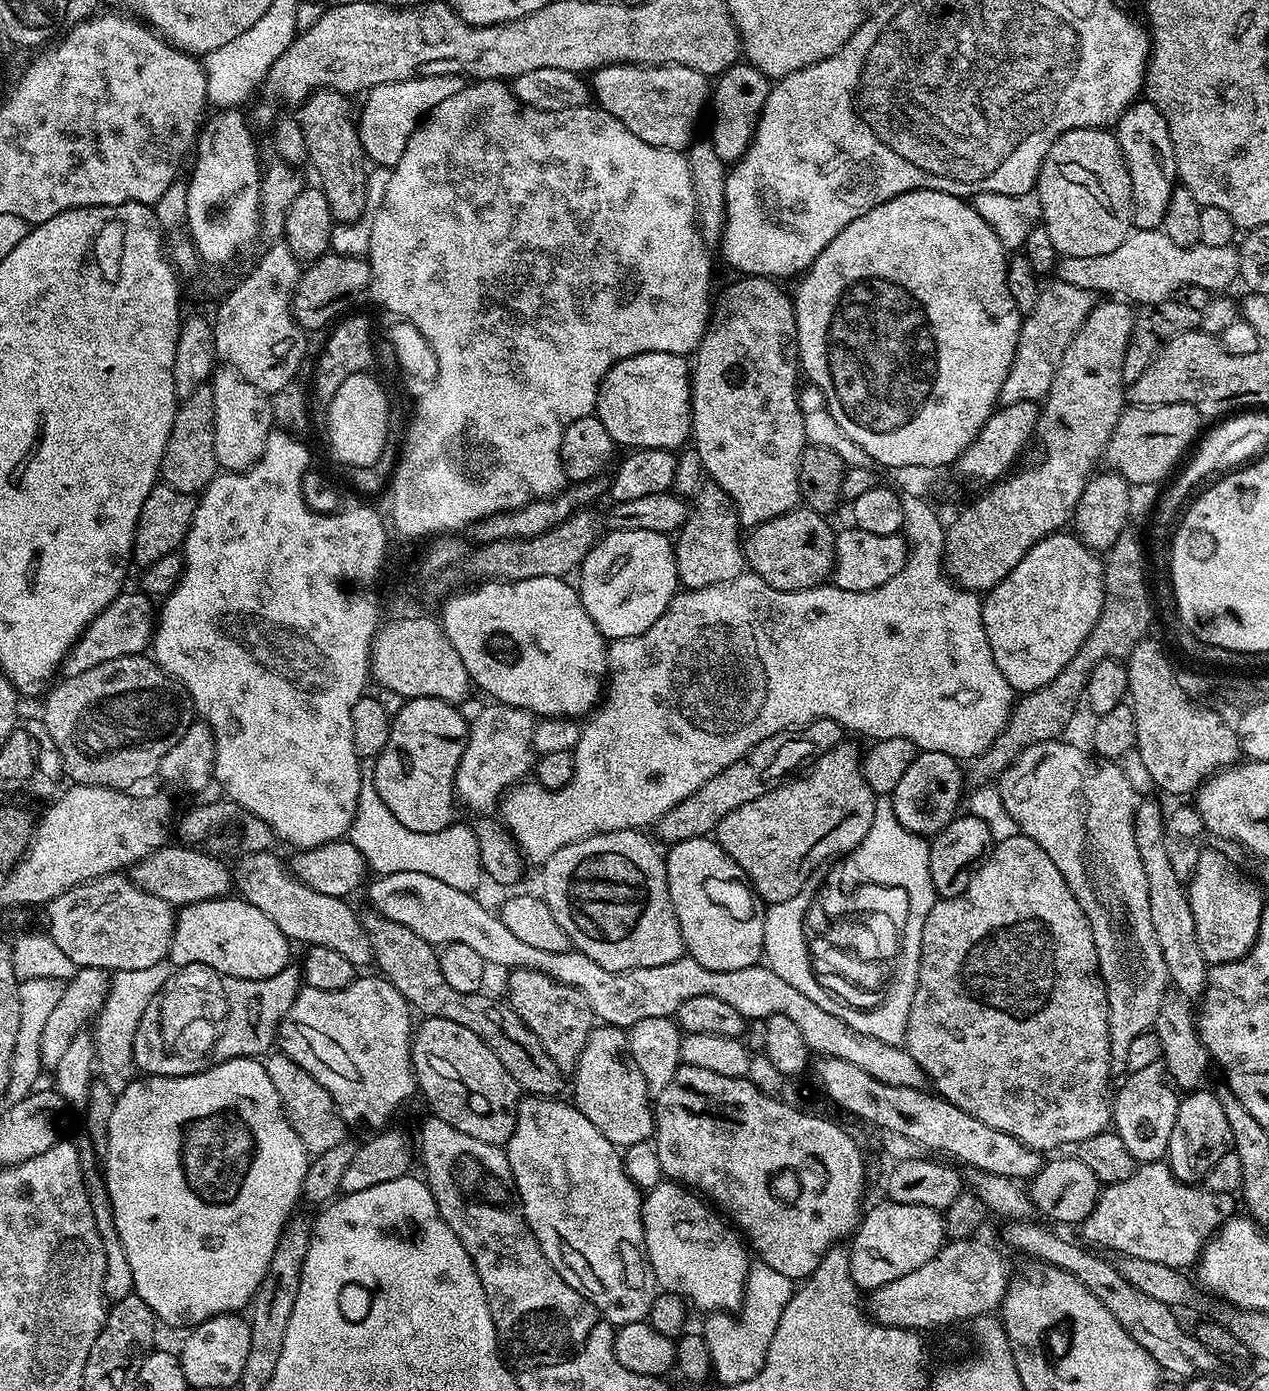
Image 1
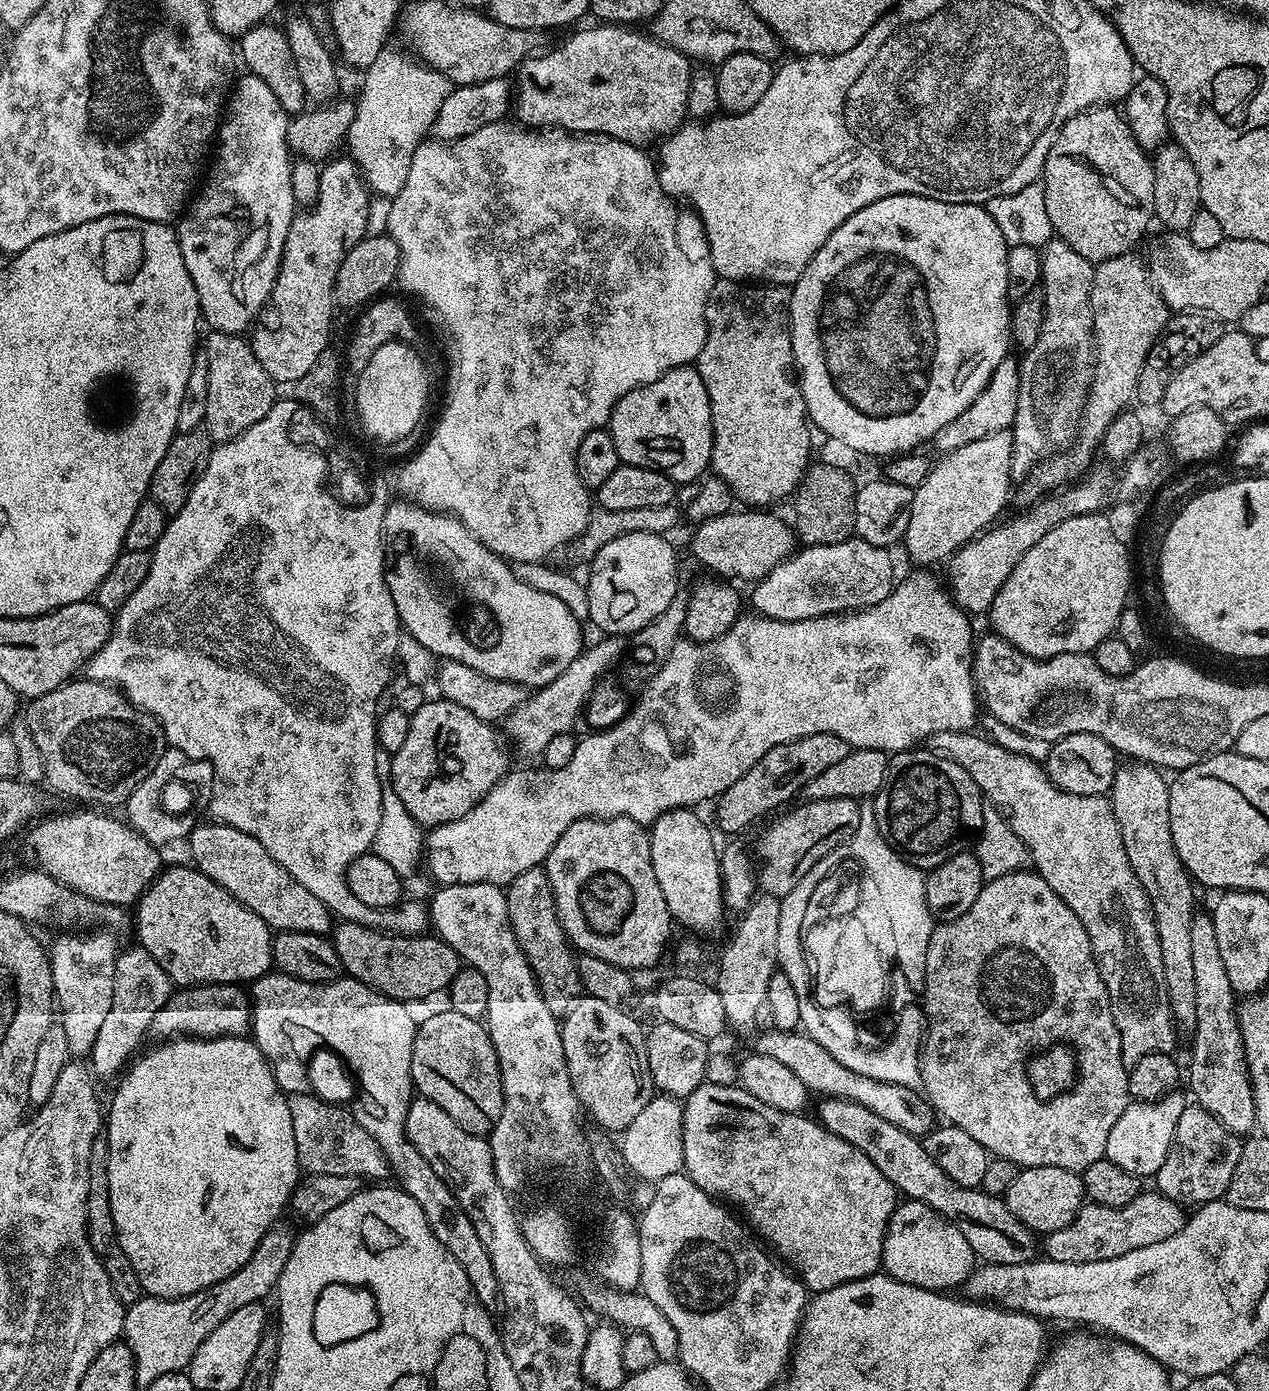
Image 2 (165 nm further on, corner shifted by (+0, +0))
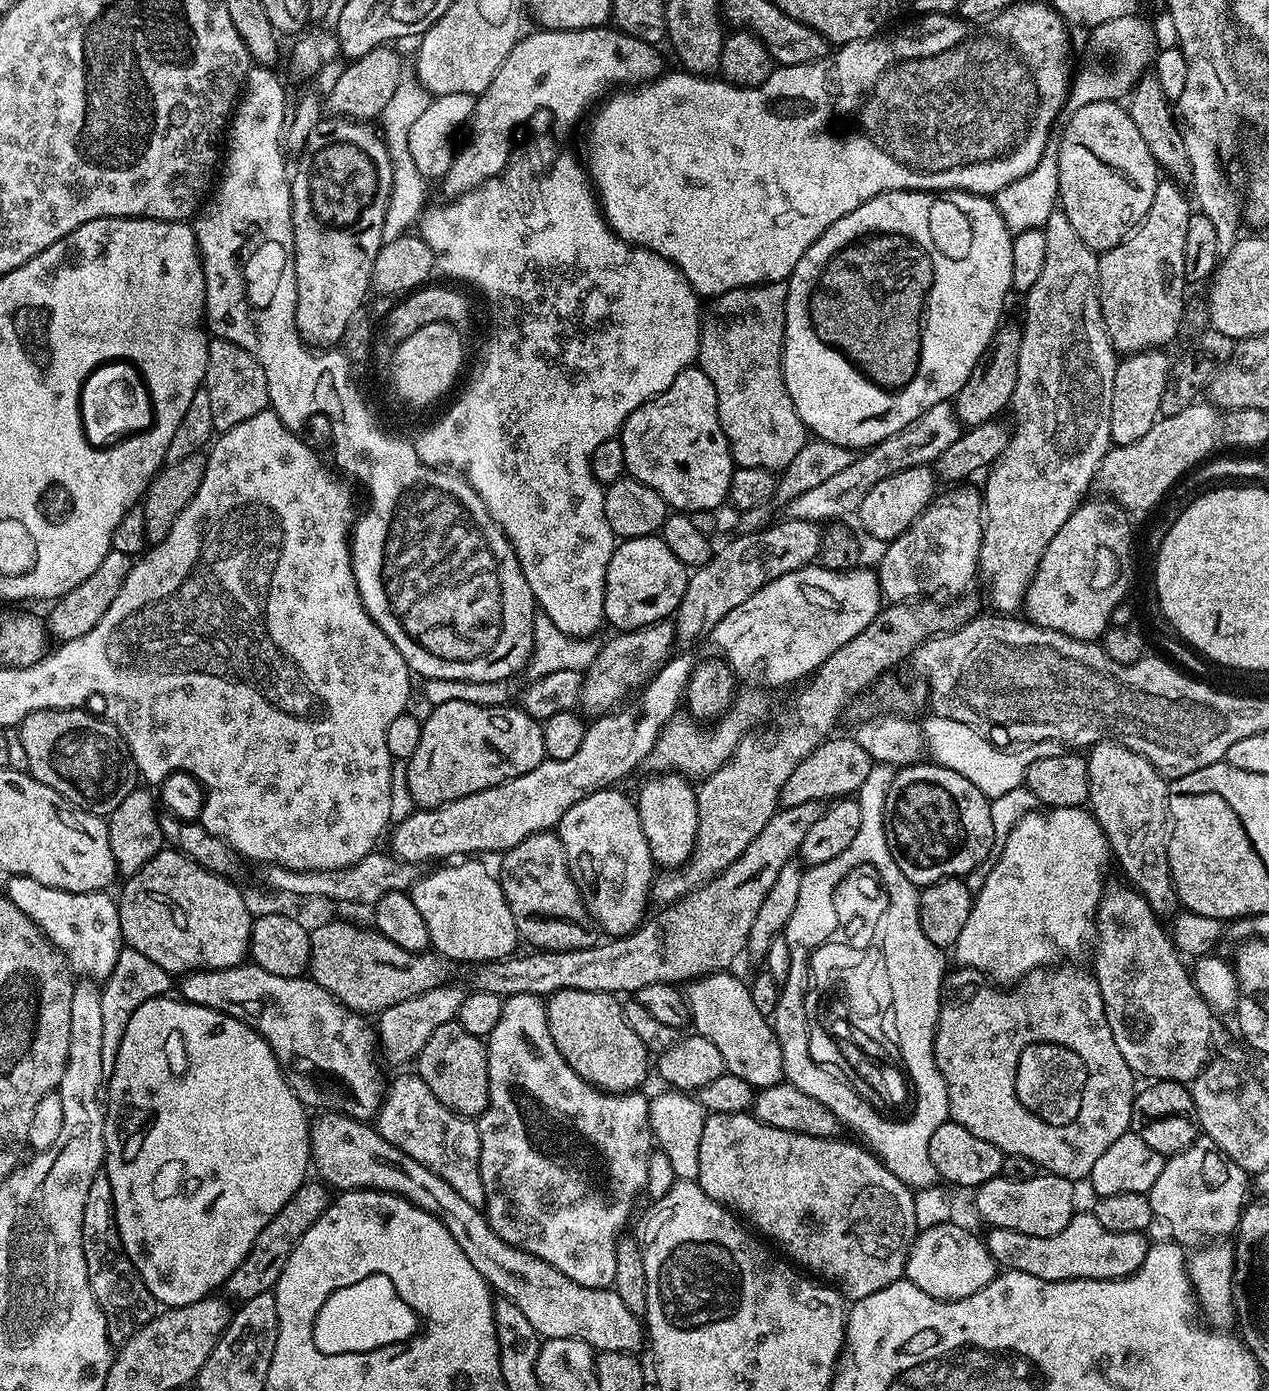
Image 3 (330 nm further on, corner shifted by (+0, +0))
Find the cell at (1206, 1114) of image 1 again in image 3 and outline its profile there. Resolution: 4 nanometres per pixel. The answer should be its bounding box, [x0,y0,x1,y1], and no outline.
[1147,1135,1249,1250]

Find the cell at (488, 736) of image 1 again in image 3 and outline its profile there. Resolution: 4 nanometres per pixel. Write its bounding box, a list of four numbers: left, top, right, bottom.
[579,619,676,718]

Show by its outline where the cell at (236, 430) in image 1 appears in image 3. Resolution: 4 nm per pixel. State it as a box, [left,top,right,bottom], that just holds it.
[204,337,269,433]

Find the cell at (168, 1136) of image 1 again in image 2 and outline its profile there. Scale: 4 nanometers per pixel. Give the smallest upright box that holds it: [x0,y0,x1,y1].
[106,1036,302,1300]

